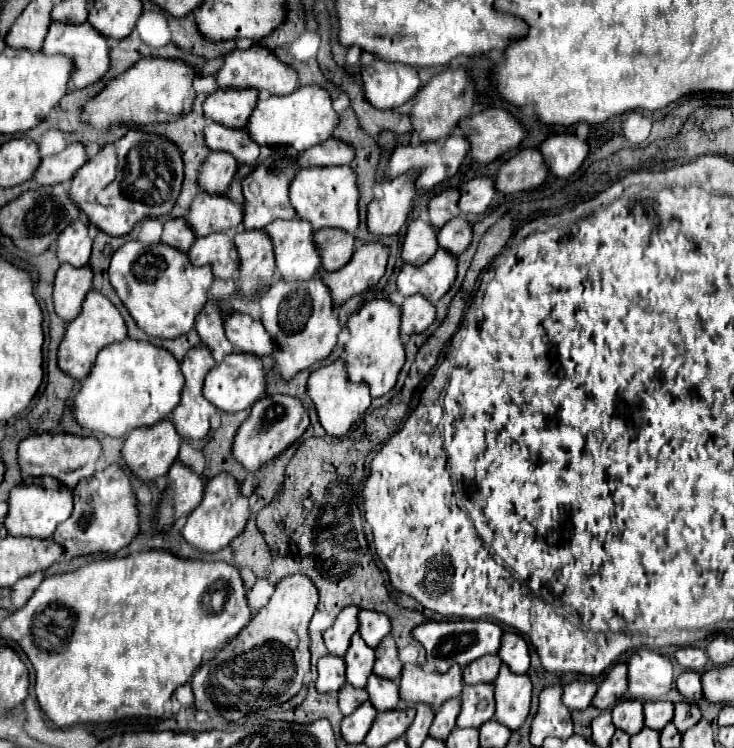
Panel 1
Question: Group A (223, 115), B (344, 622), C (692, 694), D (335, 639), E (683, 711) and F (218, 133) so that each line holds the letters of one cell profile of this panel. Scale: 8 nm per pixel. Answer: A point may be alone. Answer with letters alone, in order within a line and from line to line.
A
B D
C
E
F

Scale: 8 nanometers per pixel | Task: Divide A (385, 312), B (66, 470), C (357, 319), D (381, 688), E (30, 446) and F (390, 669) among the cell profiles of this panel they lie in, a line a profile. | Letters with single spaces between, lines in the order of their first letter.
A C
B E
D
F

